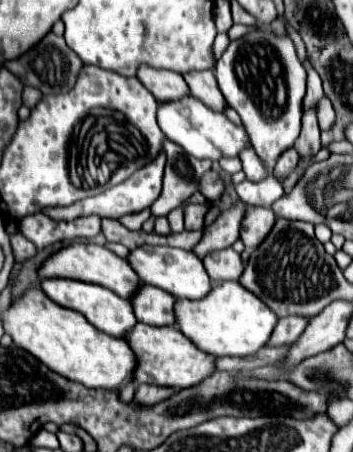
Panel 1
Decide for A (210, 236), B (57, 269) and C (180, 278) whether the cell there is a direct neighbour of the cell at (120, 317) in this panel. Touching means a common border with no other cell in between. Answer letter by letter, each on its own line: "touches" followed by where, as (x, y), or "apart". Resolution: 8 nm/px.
A: apart
B: touches (91, 283)
C: apart

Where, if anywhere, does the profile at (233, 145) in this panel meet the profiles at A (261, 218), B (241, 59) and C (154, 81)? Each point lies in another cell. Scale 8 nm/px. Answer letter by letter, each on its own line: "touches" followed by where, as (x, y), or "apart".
A: apart
B: touches (247, 135)
C: touches (174, 101)

